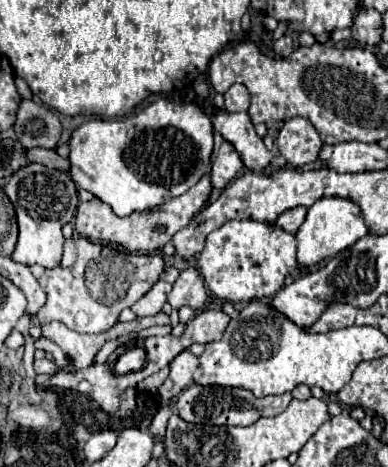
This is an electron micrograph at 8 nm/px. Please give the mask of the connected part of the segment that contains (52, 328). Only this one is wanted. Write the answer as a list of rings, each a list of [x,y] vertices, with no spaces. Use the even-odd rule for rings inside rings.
[[[158,313],[152,317],[136,317],[134,321],[128,321],[128,323],[118,321],[114,327],[110,327],[102,333],[96,333],[96,335],[80,335],[80,333],[74,333],[72,329],[68,329],[64,323],[52,321],[52,323],[42,325],[42,335],[46,339],[54,341],[78,369],[86,369],[92,365],[94,355],[100,351],[100,347],[106,341],[128,335],[132,331],[142,331],[152,325],[168,325],[168,323],[170,323],[170,317],[166,313]]]

